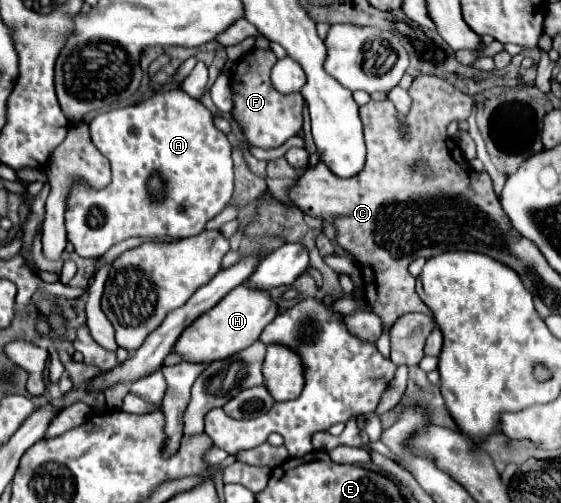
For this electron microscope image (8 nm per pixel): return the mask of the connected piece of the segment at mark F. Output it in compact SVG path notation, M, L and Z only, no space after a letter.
M253 48L235 62L235 72L229 76L233 110L231 116L239 124L243 138L257 148L277 148L291 136L297 136L303 128L303 96L301 94L279 94L269 84L269 72L277 62L275 54L267 50Z

